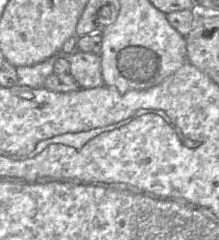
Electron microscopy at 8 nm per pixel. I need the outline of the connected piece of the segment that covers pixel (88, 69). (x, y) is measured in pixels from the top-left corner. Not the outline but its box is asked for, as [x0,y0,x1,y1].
[68,50,104,88]

